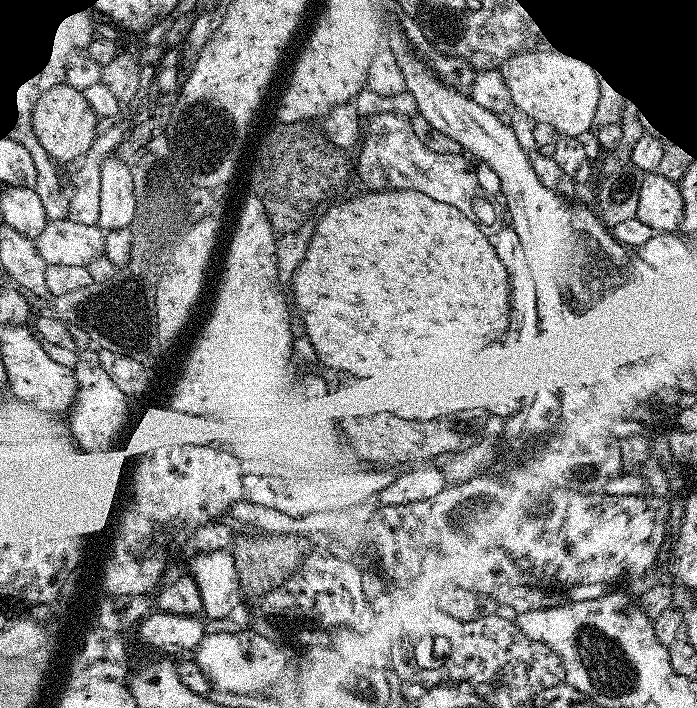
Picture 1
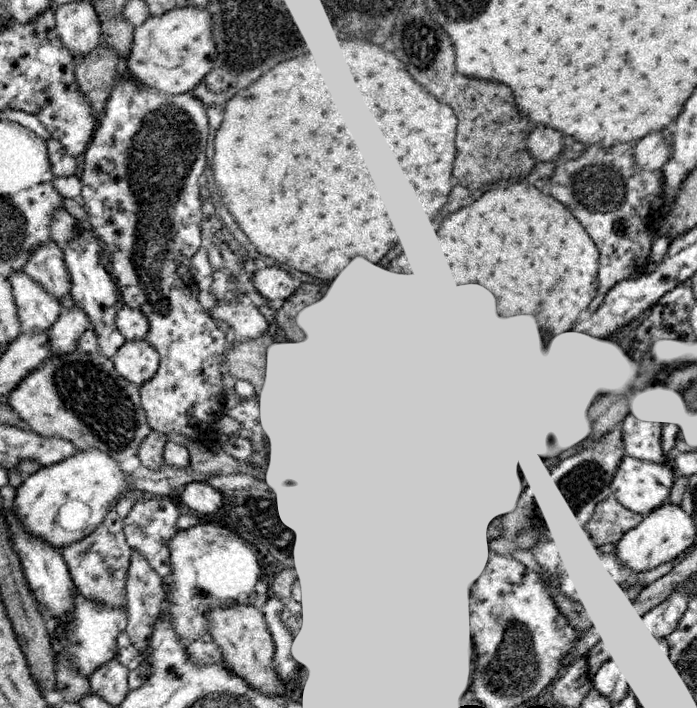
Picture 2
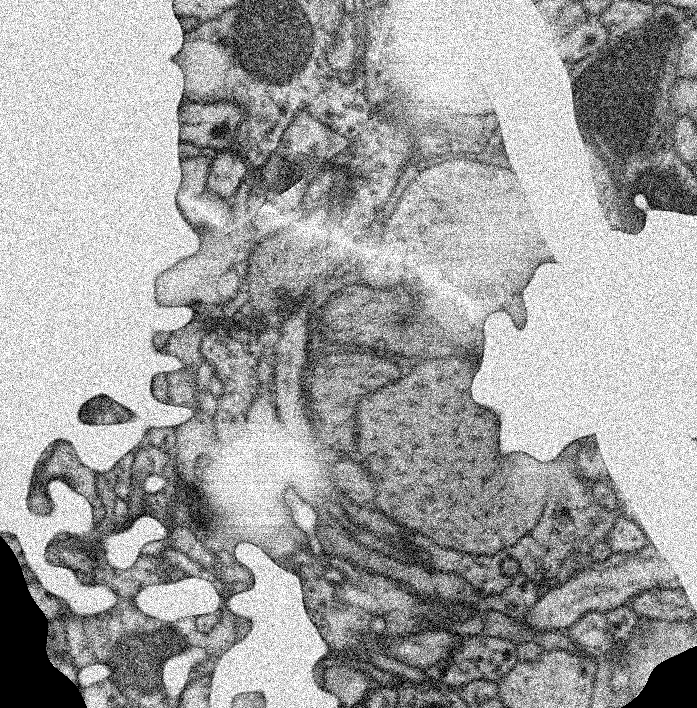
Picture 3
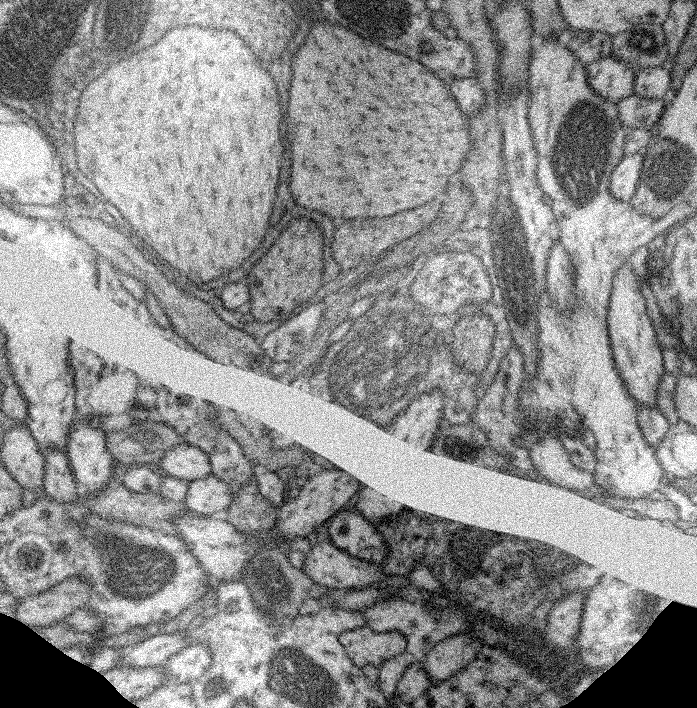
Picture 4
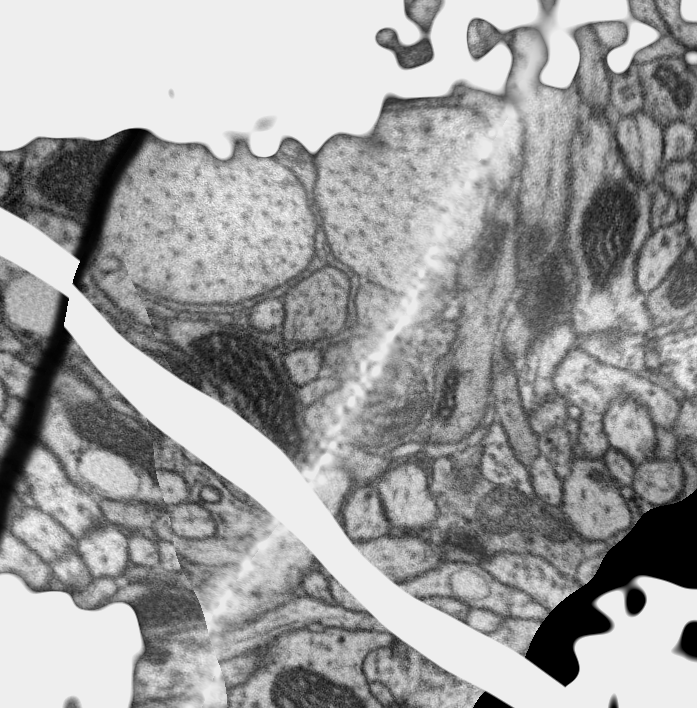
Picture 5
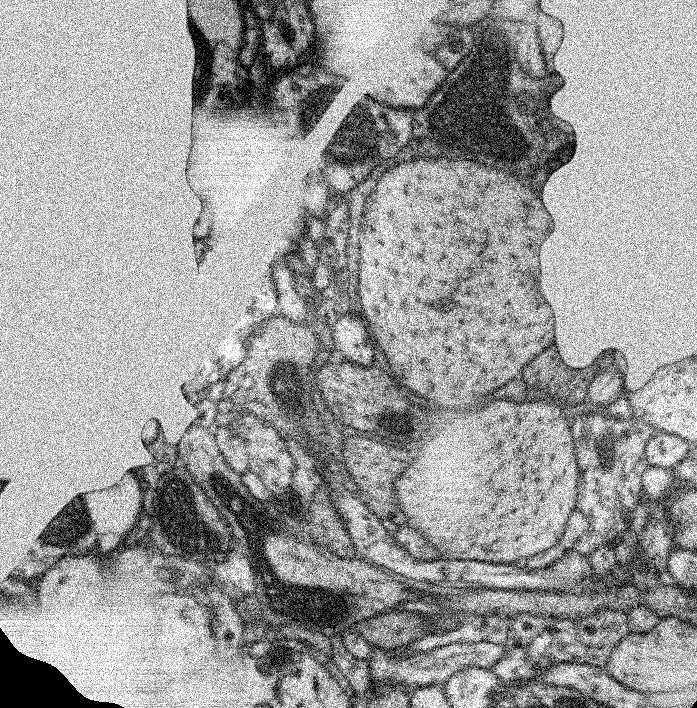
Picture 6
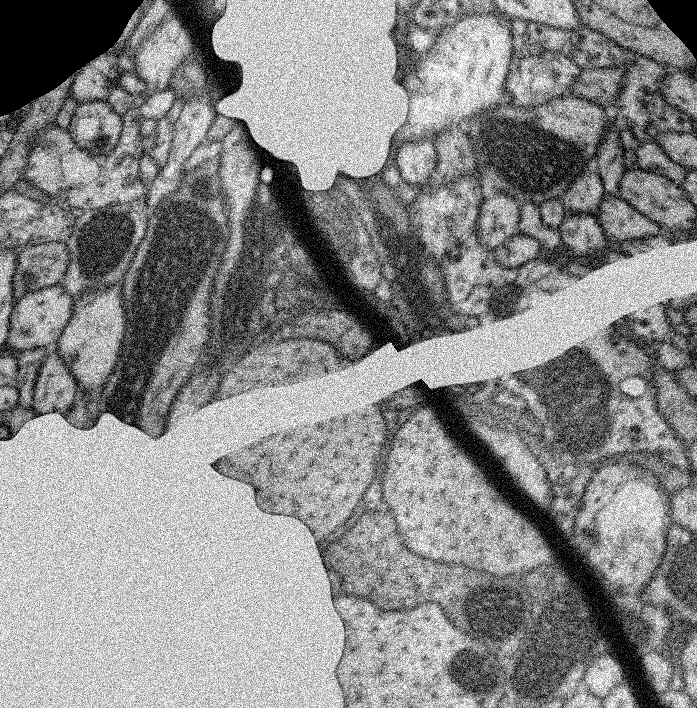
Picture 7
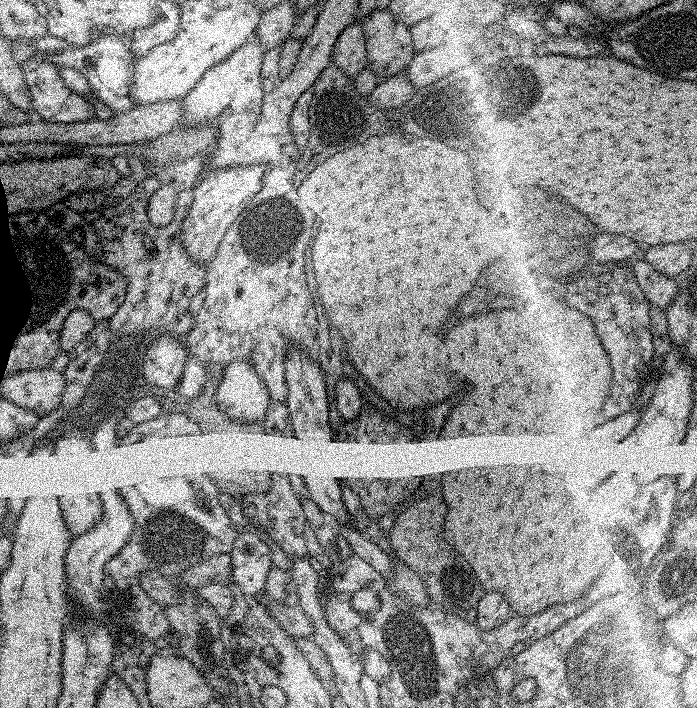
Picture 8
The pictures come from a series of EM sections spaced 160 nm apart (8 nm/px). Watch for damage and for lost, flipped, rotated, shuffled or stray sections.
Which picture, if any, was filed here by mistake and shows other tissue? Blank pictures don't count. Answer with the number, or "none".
none

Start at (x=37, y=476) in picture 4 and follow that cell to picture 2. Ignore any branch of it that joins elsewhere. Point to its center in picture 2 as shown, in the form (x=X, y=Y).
(x=38, y=310)

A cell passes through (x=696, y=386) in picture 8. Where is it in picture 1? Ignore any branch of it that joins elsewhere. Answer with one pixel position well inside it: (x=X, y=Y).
(x=489, y=90)

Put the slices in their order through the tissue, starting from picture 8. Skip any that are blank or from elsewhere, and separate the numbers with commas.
8, 1, 3, 6, 2, 7, 5, 4

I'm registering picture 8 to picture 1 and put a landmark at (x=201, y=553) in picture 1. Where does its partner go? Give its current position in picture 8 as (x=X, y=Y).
(x=247, y=378)

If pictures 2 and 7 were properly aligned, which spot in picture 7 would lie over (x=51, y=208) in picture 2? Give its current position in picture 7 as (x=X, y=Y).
(x=672, y=320)

